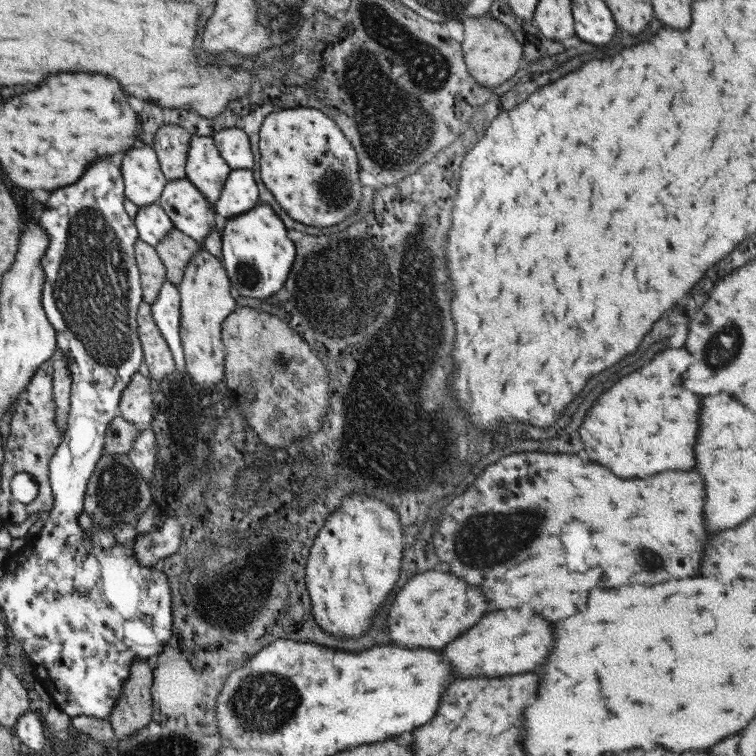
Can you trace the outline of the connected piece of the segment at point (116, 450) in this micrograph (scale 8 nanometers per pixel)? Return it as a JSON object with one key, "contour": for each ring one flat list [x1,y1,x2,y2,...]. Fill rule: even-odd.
{"contour":[[122,416,114,417,111,426,106,430,106,444,104,444,102,454,127,454,128,450,132,448,132,444,134,444,134,440,138,438,138,434,140,434,140,430,134,423]]}

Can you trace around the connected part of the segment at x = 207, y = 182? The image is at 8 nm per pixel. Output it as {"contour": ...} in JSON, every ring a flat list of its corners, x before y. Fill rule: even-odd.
{"contour":[[192,135,187,160,186,178,215,204,232,168,224,161,211,136]]}

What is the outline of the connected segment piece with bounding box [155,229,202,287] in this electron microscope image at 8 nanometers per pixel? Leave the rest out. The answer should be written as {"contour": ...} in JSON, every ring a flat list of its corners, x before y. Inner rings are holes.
{"contour":[[177,229,168,232,164,237,155,250,166,267,166,281,178,287,182,283,190,258,194,256,194,252,201,250,202,244]]}

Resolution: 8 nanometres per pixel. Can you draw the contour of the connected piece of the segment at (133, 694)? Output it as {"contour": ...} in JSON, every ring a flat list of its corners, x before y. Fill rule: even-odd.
{"contour":[[134,660,122,695,108,719,116,738,126,738,148,726,152,720,152,685,153,671,147,660]]}

